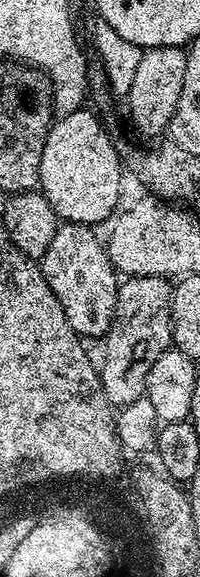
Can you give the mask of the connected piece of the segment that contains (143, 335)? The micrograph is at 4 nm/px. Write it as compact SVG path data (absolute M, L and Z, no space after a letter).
M159 276L130 277L118 286L113 321L103 341L105 361L99 367L104 393L109 403L115 407L133 403L146 394L150 370L172 348L172 286L168 278Z

